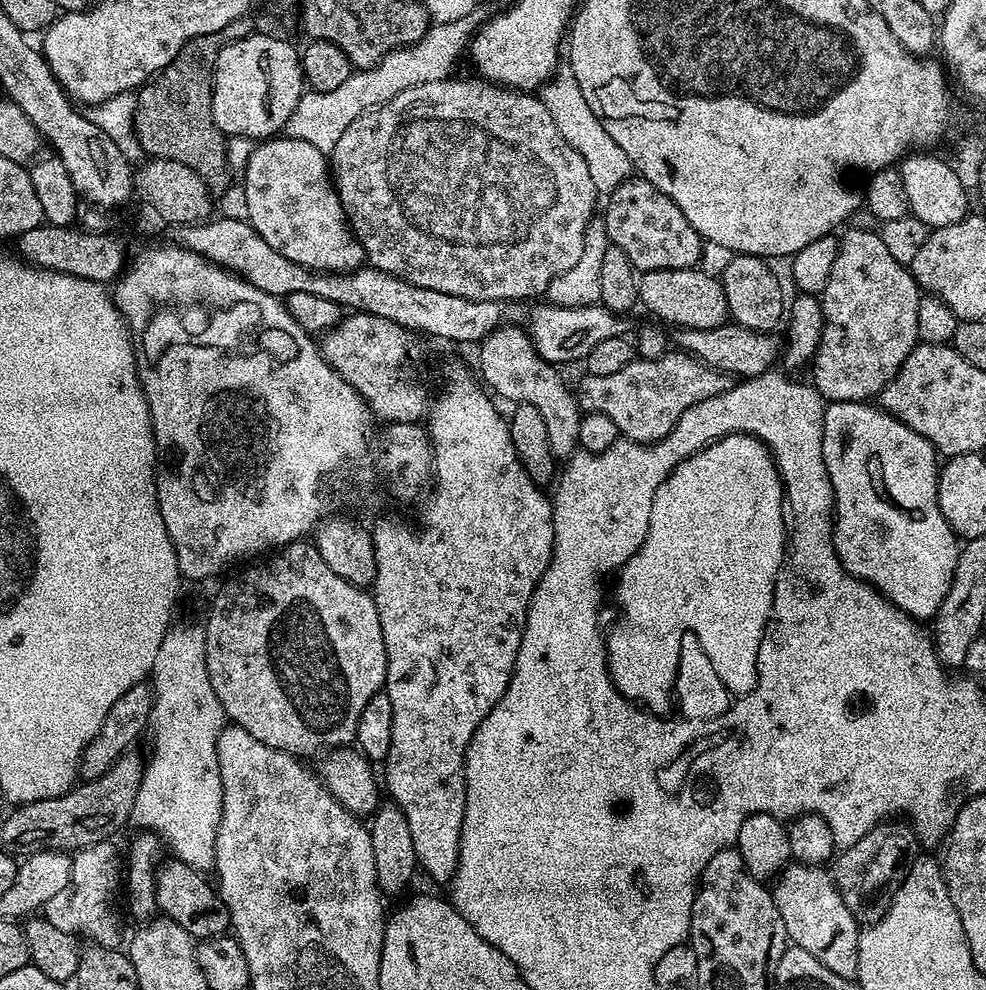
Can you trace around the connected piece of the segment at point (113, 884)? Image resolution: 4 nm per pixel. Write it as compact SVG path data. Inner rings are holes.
M105 842L95 844L89 848L81 848L71 857L69 884L64 890L51 898L42 909L43 919L50 922L50 926L58 926L58 930L66 930L72 936L83 938L89 936L93 945L100 945L109 949L119 949L120 920L116 917L116 895L122 892L122 852L115 848L115 843Z

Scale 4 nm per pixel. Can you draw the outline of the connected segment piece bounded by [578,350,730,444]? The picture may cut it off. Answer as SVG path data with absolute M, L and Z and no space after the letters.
M669 350L657 360L634 358L630 366L615 374L585 375L578 388L578 403L584 412L606 414L618 426L621 437L636 440L639 444L654 444L678 422L678 418L690 406L706 402L730 387L726 372L714 370L708 364L695 360L686 352Z

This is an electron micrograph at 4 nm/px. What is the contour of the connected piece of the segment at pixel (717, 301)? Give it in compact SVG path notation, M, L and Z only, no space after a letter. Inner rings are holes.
M696 268L682 270L654 270L639 277L639 303L657 321L665 325L673 324L673 329L693 328L694 330L714 330L729 323L728 303L723 283ZM668 323L668 324L667 324Z

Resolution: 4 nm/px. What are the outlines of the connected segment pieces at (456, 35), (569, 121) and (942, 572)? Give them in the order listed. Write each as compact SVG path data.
M479 6L472 10L470 14L464 15L458 22L450 22L449 24L435 24L429 27L428 33L421 40L414 42L405 48L395 48L390 54L383 56L377 64L372 68L361 68L353 71L350 78L346 78L346 82L342 82L342 86L338 86L336 92L314 92L305 91L300 97L298 106L294 106L294 114L290 114L286 125L286 132L291 139L301 140L302 142L310 142L310 146L314 146L319 152L330 154L334 150L334 146L338 146L338 138L342 138L342 134L346 131L346 126L350 126L350 122L354 122L362 114L372 111L379 104L385 104L390 98L394 98L398 94L402 94L402 90L410 90L414 86L422 86L426 82L438 82L439 80L447 80L453 75L452 72L456 68L456 63L460 60L460 55L469 51L472 43L472 37L476 35L478 29L487 24L490 19L490 12L487 12L484 6Z
M561 67L551 81L544 85L542 99L546 110L550 110L550 118L554 118L554 126L558 126L558 134L562 134L562 138L566 138L566 142L570 142L570 146L582 154L590 170L590 178L594 178L597 193L611 194L621 182L633 175L634 169L630 158L626 158L626 150L622 150L622 146L610 138L606 126L598 122L598 114L590 110L582 90L578 90L578 82L571 67Z
M837 400L824 410L822 458L836 499L832 538L844 571L865 580L913 620L931 621L950 590L961 549L938 506L941 465L936 447L875 403Z

